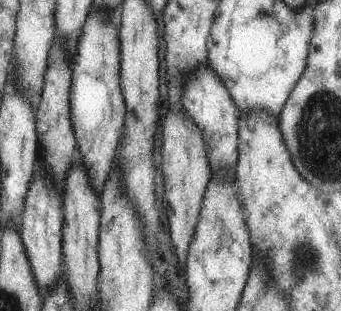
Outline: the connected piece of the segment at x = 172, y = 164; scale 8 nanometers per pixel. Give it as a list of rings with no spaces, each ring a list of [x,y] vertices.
[[[167,112],[162,120],[162,144],[161,149],[161,171],[163,176],[162,205],[168,221],[170,240],[176,248],[178,260],[184,262],[184,256],[188,252],[188,244],[194,234],[194,226],[198,222],[202,198],[206,192],[206,184],[210,180],[210,164],[206,146],[202,140],[200,128],[192,122],[192,118],[184,112]]]

